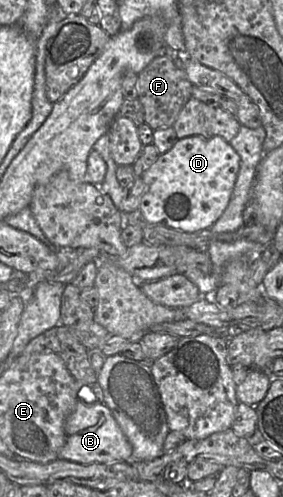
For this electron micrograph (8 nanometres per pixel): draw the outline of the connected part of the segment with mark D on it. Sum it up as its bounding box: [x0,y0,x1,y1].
[139,136,240,233]

